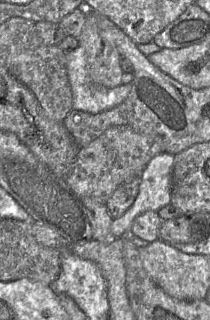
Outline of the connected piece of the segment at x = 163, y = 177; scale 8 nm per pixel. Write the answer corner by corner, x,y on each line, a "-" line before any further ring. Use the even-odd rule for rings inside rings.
160,153
153,157
146,165
140,175
140,185
137,197
132,206
123,215
112,220
110,226
110,237
120,238
128,236
133,220
141,213
146,211
156,211
170,203
172,174
173,174
174,155
170,153

